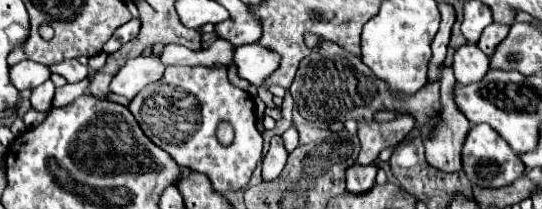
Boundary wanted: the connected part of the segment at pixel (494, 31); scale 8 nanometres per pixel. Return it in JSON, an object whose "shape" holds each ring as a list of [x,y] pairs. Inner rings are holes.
{"shape":[[[490,23],[490,25],[482,31],[482,35],[480,35],[480,39],[478,39],[476,45],[478,45],[478,47],[480,47],[488,57],[490,57],[490,55],[494,53],[494,49],[498,47],[498,43],[506,39],[508,31],[510,31],[510,27],[506,27],[506,25]]]}

